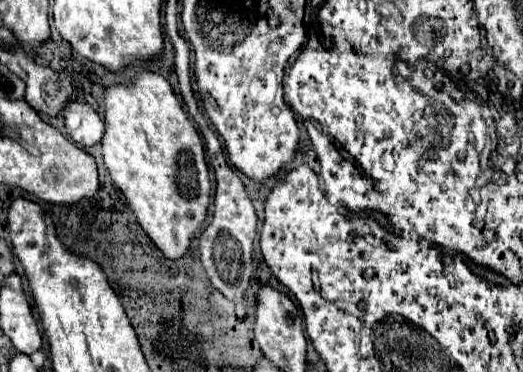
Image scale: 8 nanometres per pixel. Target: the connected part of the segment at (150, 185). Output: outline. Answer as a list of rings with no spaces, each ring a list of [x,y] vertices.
[[[139,71],[131,83],[105,89],[103,159],[115,185],[127,197],[143,231],[169,259],[189,251],[191,239],[207,217],[209,169],[203,143],[177,101],[169,81],[153,71]]]

